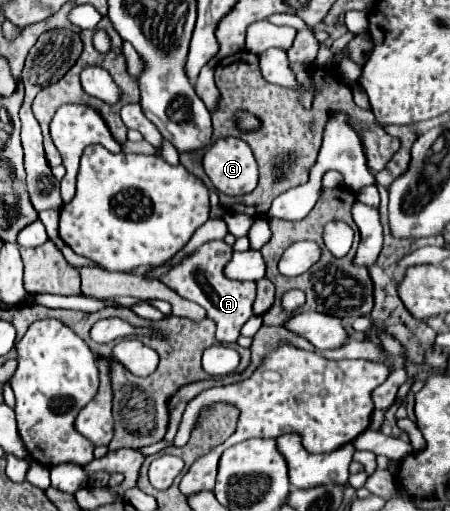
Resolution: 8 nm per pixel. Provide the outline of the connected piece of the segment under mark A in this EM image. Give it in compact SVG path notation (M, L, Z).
M208 241L198 251L188 255L180 265L176 265L166 277L160 277L172 291L180 297L198 303L206 309L206 317L210 317L218 329L216 339L220 343L232 343L240 335L240 327L252 317L252 303L256 297L256 283L254 281L230 281L224 277L222 269L226 261L232 257L232 247L224 241Z

